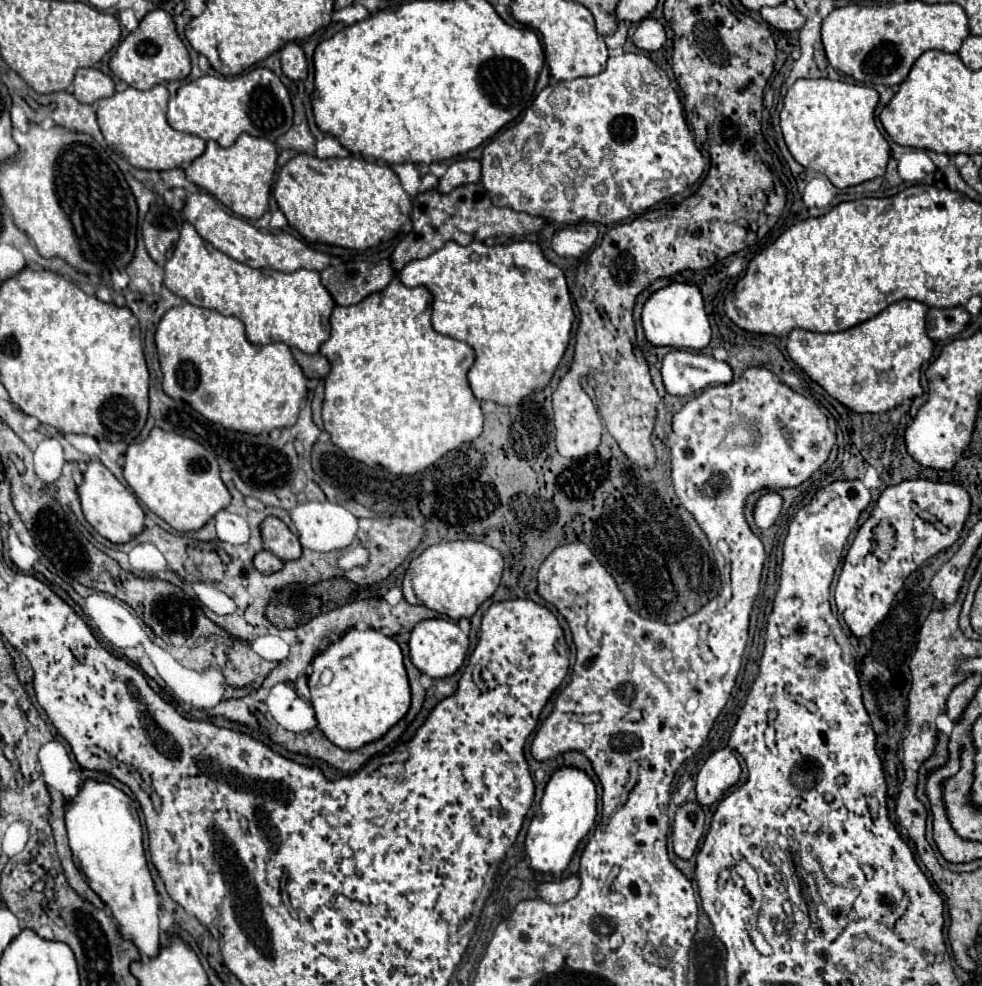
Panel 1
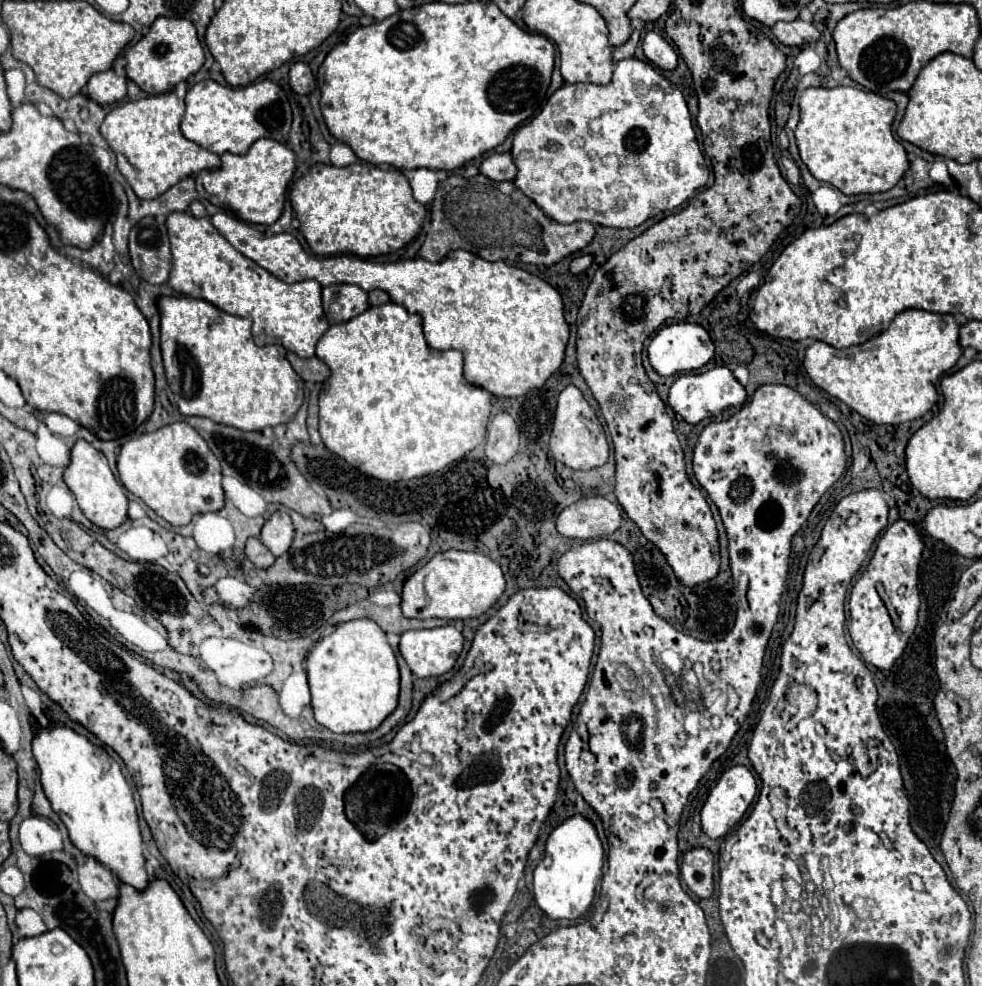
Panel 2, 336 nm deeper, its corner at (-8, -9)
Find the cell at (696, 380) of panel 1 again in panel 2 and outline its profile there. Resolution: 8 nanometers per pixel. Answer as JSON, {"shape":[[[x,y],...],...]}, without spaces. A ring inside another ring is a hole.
{"shape":[[[714,367],[706,373],[680,375],[672,383],[668,397],[668,403],[674,409],[674,413],[680,415],[690,425],[696,425],[708,417],[718,417],[730,407],[742,407],[744,401],[746,401],[746,389],[736,381],[736,377],[728,367]]]}

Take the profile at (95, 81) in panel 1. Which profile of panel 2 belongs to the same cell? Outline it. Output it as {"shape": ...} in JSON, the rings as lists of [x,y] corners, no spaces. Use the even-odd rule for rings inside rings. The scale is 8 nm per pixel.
{"shape":[[[114,69],[94,73],[88,81],[88,97],[100,105],[118,103],[126,97],[126,77],[114,73]]]}

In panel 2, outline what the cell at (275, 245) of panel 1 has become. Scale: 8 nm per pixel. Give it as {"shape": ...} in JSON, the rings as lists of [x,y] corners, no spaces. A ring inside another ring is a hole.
{"shape":[[[216,213],[214,217],[210,217],[210,221],[220,231],[220,235],[232,243],[234,249],[238,249],[242,255],[256,261],[260,267],[286,283],[314,279],[322,287],[328,287],[332,283],[350,283],[362,287],[364,291],[386,291],[392,303],[398,303],[410,313],[418,313],[422,317],[424,337],[432,349],[458,349],[464,355],[464,379],[476,387],[490,391],[496,397],[520,397],[530,389],[538,389],[562,365],[564,349],[568,343],[568,323],[564,321],[564,303],[560,299],[560,293],[546,281],[530,275],[528,271],[509,261],[490,263],[462,249],[448,253],[448,259],[442,259],[438,263],[430,263],[420,257],[398,260],[396,263],[379,263],[369,258],[350,255],[318,257],[314,253],[306,253],[292,233],[266,237],[250,223],[244,223],[228,213]]]}

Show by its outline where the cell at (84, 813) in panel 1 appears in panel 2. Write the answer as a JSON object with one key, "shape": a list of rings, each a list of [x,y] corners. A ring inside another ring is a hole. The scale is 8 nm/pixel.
{"shape":[[[52,721],[48,727],[36,725],[32,739],[32,753],[40,767],[40,781],[52,809],[68,827],[72,843],[90,857],[104,861],[122,883],[136,889],[148,885],[144,867],[144,847],[138,825],[138,813],[132,789],[122,775],[120,765],[108,755],[106,749],[92,745],[88,737],[66,727],[62,721]]]}

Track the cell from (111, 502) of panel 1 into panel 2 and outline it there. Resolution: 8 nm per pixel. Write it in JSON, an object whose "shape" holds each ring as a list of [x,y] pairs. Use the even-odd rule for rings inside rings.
{"shape":[[[78,439],[70,449],[70,463],[64,469],[64,483],[74,493],[82,513],[102,529],[114,529],[128,517],[128,497],[124,487],[118,485],[114,473],[108,467],[106,457],[96,451],[88,441]]]}

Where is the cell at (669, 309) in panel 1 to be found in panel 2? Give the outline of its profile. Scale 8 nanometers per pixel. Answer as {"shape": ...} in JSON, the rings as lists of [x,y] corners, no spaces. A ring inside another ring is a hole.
{"shape":[[[674,323],[658,331],[658,335],[648,345],[648,359],[652,369],[662,375],[670,377],[680,371],[692,371],[704,367],[714,357],[714,345],[710,341],[710,335],[704,327],[696,323]]]}

